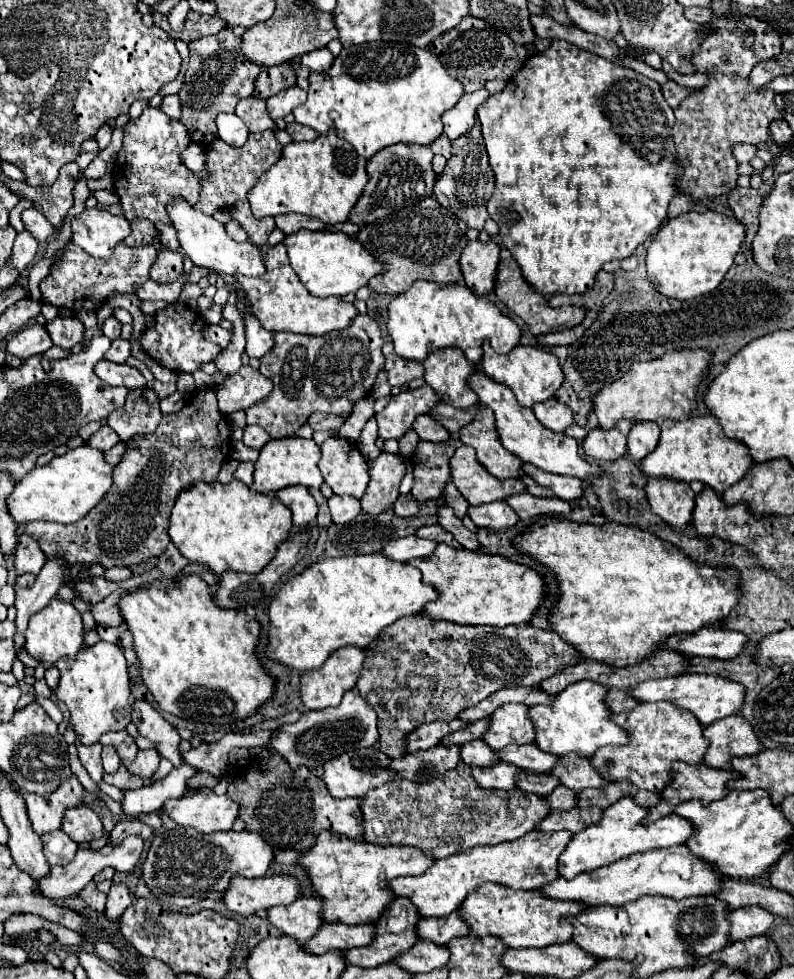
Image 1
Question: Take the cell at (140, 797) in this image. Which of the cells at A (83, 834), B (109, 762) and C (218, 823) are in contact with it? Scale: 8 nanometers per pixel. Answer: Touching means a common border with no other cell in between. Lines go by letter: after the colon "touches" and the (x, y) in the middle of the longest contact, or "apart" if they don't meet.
A: apart
B: apart
C: touches (173, 798)

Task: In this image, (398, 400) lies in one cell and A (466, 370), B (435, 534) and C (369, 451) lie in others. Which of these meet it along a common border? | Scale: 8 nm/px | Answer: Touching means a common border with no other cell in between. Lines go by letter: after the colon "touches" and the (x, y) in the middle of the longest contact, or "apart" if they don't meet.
A: touches (434, 390)
B: apart
C: touches (377, 425)

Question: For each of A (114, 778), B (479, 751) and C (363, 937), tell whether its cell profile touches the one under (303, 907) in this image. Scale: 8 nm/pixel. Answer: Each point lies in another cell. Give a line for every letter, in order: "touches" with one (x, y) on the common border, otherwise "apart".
A: apart
B: apart
C: touches (315, 933)

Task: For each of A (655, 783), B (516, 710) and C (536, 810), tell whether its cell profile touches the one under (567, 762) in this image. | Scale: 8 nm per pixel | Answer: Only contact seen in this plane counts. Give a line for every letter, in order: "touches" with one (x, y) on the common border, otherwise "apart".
A: touches (598, 771)
B: apart
C: apart

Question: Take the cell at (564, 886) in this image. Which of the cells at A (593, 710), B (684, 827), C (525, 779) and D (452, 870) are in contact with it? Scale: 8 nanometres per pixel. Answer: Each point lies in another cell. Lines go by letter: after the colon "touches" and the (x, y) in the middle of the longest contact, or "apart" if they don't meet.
A: apart
B: touches (619, 859)
C: apart
D: touches (550, 882)

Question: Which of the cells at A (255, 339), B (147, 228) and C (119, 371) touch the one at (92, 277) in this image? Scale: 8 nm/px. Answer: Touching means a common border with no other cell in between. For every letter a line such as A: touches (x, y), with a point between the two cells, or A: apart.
A: apart
B: touches (137, 246)
C: apart

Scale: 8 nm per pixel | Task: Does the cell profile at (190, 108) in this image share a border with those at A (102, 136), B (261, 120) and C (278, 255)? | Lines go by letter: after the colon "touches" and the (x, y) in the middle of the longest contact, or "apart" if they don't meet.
A: apart
B: touches (239, 101)
C: apart

